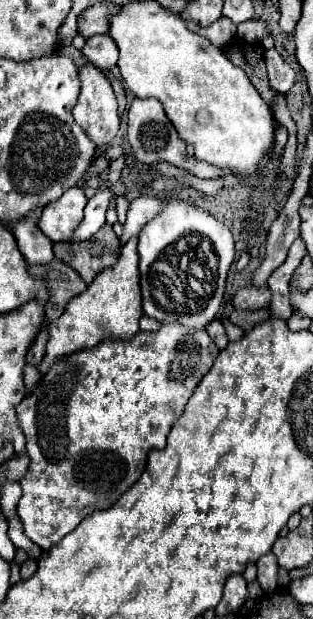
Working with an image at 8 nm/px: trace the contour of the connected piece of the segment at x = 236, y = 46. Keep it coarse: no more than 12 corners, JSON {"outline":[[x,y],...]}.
{"outline":[[233,38],[225,56],[241,66],[261,98],[275,112],[263,48]]}

